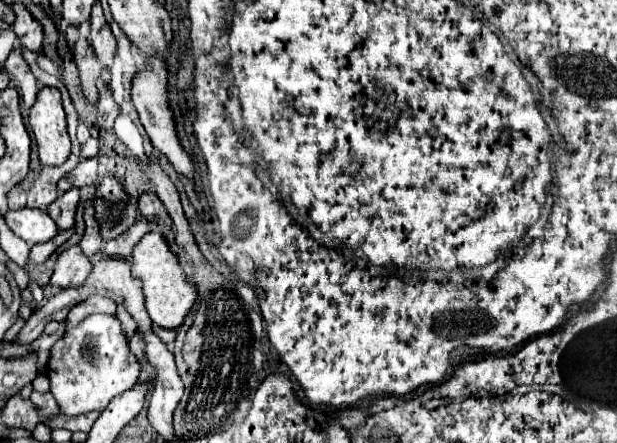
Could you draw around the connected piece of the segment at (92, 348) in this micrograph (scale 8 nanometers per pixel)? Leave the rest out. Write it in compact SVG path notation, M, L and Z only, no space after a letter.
M93 313L91 317L85 317L75 329L65 331L65 335L51 347L47 361L51 393L57 399L61 413L71 417L105 409L111 397L135 385L139 371L141 363L129 349L129 339L119 317L103 313Z

